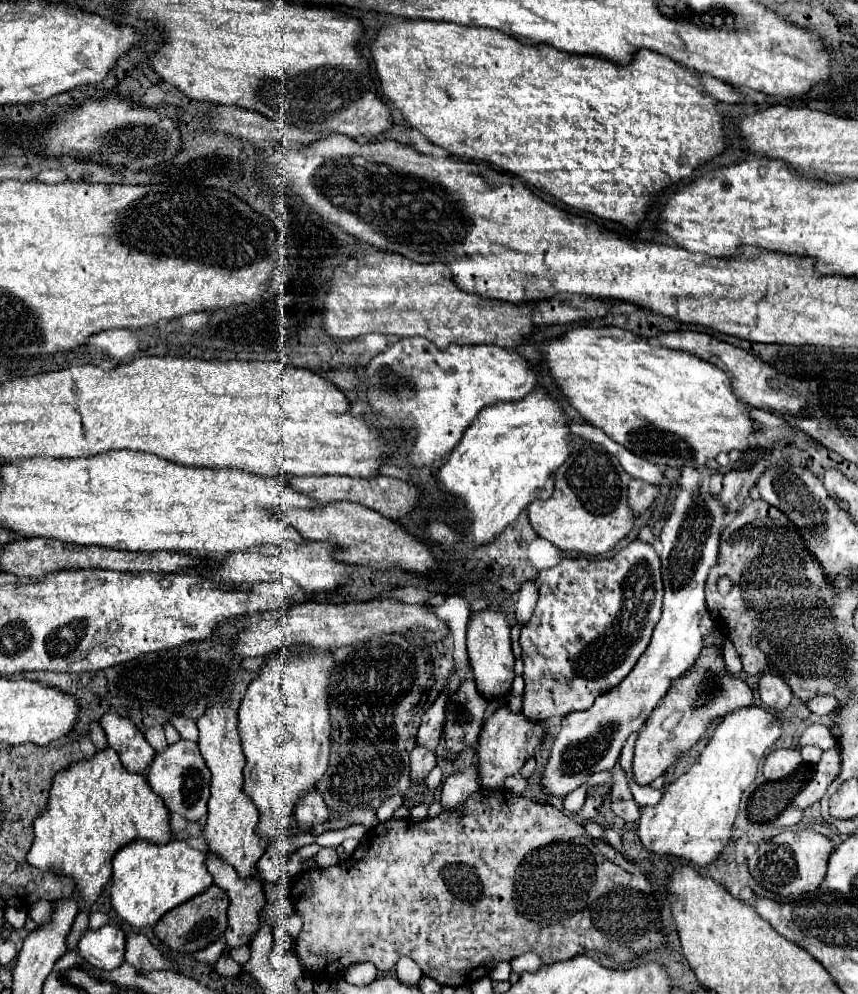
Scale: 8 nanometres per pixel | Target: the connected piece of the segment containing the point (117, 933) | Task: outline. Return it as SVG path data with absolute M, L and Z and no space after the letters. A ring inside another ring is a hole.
M104 925L98 931L86 931L80 937L78 953L90 965L112 971L124 963L126 933L116 925Z

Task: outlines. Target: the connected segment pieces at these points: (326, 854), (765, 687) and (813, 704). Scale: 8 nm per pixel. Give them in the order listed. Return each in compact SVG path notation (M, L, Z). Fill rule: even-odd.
M322 847L316 853L316 863L318 863L318 867L332 867L332 865L336 865L338 863L336 849L334 847Z
M764 671L759 678L758 692L762 702L774 711L784 711L790 705L792 691L784 683L782 677L778 677L772 671Z
M818 695L818 697L810 699L810 703L806 703L806 705L812 709L812 713L822 716L838 707L838 699L830 697L830 695Z

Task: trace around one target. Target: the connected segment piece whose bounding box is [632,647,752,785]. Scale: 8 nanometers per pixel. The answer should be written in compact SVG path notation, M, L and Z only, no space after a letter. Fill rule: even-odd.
M704 647L696 665L688 671L686 677L676 679L672 683L670 691L652 711L650 719L640 731L632 763L634 781L638 785L650 785L656 777L664 775L664 771L678 761L680 753L686 753L708 731L712 719L724 717L726 713L739 710L746 705L752 705L750 687L744 681L734 679L724 669L722 653L718 647Z

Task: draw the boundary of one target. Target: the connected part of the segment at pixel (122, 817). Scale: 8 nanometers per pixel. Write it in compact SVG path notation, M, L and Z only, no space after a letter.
M106 747L104 751L98 751L90 761L76 763L56 775L50 791L48 811L44 811L34 821L34 845L28 851L28 861L32 863L32 867L38 867L42 871L50 870L74 879L82 899L92 905L112 877L112 857L116 855L116 851L138 839L166 845L170 841L168 809L164 801L148 787L148 781L140 773L128 773L120 763L118 753Z

